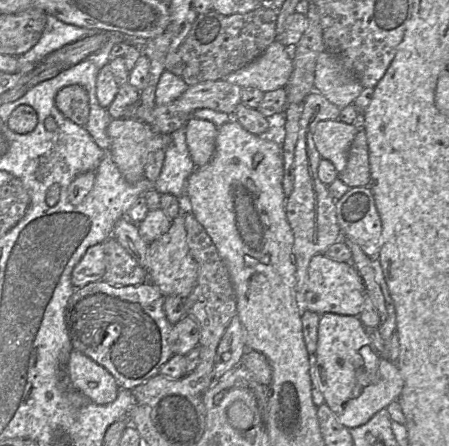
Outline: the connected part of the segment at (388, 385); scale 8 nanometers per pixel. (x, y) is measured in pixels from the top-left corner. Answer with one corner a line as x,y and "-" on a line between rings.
326,313
320,315
315,350
316,367
318,369
320,389
324,403
331,409
336,419
344,427
350,429
368,422
379,410
396,401
403,388
403,379
396,363
384,358
375,349
359,316

